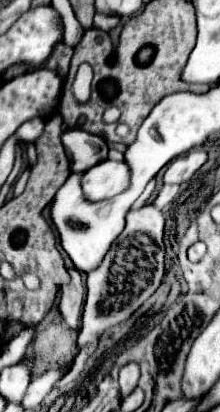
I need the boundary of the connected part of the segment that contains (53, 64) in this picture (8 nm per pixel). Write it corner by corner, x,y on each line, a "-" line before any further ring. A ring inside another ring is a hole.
61,44
61,46
57,46
57,48
53,50
51,58
45,62
45,68
49,68
49,70
57,70
61,76
65,76
67,70
70,68
70,61
73,54
74,48

